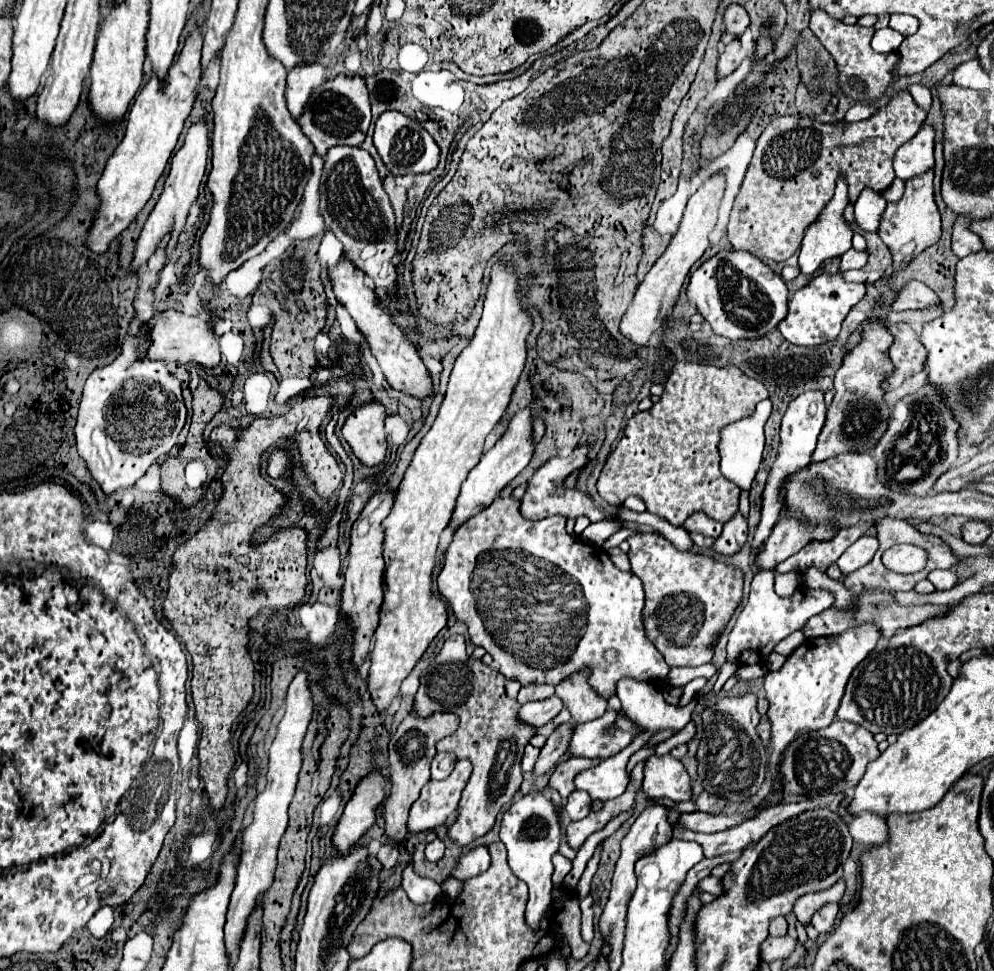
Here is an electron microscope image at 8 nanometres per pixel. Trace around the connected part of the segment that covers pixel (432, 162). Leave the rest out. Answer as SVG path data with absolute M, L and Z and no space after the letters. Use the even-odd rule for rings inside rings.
M387 110L383 112L377 122L375 122L375 134L373 134L373 144L385 162L385 166L391 170L391 174L419 174L419 172L429 172L437 166L439 162L439 146L435 140L429 136L429 132L409 116L397 112L397 110Z

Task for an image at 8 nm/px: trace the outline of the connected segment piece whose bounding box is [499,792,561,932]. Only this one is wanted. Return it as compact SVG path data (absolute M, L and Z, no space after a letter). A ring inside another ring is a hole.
M531 792L517 800L503 816L501 822L501 842L507 846L509 854L509 866L515 872L517 878L521 878L529 886L529 902L525 910L525 922L527 926L537 932L541 928L541 920L545 918L547 910L551 908L551 874L553 874L553 864L551 856L559 848L559 838L561 838L561 828L559 828L559 818L555 812L555 804L543 796L541 792Z

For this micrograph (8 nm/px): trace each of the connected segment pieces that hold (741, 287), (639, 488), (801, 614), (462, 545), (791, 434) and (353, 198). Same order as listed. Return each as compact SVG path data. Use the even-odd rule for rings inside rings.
M721 250L705 260L689 278L687 298L711 324L713 332L731 340L757 338L773 330L787 312L787 286L751 252Z
M699 362L675 364L671 376L665 382L661 400L653 404L651 410L637 412L627 422L623 438L609 454L603 472L597 480L599 496L605 502L617 506L621 506L625 498L631 494L639 496L645 502L647 512L665 518L673 526L683 526L683 522L695 512L703 512L713 520L729 522L737 514L741 490L719 472L719 450L717 450L719 436L727 424L751 416L755 412L755 404L763 398L767 398L767 388L759 380L743 374L733 364L727 366L713 366Z
M765 570L757 572L753 582L751 582L751 594L745 604L745 608L739 612L735 626L729 634L729 644L727 644L727 662L737 662L741 666L747 664L765 664L773 648L793 634L795 630L801 630L809 618L821 614L823 610L831 608L833 596L825 590L811 590L807 586L799 586L797 592L789 598L779 598L773 590L773 576L775 572Z
M493 500L489 508L457 528L453 542L445 552L445 566L437 584L439 594L447 600L453 616L465 622L471 642L485 648L493 656L499 672L507 680L521 682L521 686L557 686L569 676L589 670L589 686L601 698L609 700L621 678L655 682L655 686L665 686L667 682L669 666L643 630L641 580L633 572L621 572L603 548L593 548L593 544L571 538L565 532L563 516L531 522L519 514L519 500ZM609 648L619 652L615 664L609 664L603 658Z
M811 390L811 392L803 392L801 396L797 396L795 400L789 402L789 408L783 416L783 424L781 424L781 446L779 446L779 454L777 460L771 468L765 492L763 492L763 508L761 508L761 522L755 530L755 540L753 540L753 554L759 550L759 546L767 540L771 528L775 526L775 522L779 520L779 512L781 512L781 488L787 480L789 474L793 474L795 470L803 468L809 460L811 454L815 450L815 442L817 436L825 424L825 414L827 414L827 404L823 400L823 392L821 390Z
M357 146L329 148L329 152L325 154L319 192L321 216L325 220L327 230L331 230L343 244L345 258L351 260L375 284L375 288L385 288L389 294L395 294L395 216L369 152Z

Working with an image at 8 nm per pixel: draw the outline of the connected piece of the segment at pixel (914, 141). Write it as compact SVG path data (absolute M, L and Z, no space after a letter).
M923 124L921 130L897 150L893 168L897 178L909 180L933 166L933 148L935 148L935 128L931 124Z

